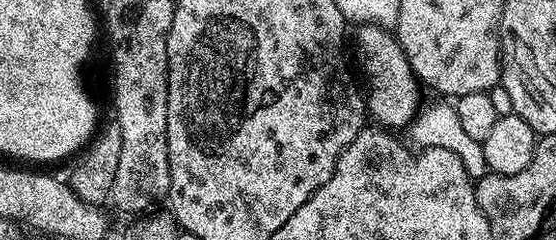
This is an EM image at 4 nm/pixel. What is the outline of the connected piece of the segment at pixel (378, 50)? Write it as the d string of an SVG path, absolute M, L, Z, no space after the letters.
M361 25L357 33L357 61L365 72L367 113L378 126L389 131L401 131L413 124L413 118L422 108L422 86L419 84L411 63L407 63L396 36L383 25Z

